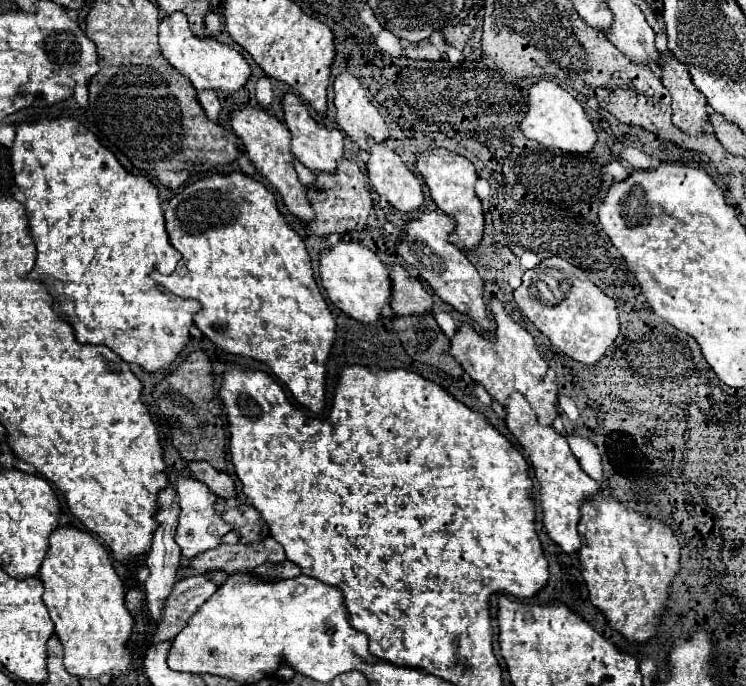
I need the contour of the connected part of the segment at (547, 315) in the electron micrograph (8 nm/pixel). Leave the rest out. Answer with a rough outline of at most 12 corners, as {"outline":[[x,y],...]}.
{"outline":[[561,257],[525,271],[521,313],[565,355],[597,363],[615,301]]}

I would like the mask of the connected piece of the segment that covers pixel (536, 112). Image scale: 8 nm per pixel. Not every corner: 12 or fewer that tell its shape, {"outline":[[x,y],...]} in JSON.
{"outline":[[545,79],[529,89],[525,137],[565,153],[597,143],[581,103]]}

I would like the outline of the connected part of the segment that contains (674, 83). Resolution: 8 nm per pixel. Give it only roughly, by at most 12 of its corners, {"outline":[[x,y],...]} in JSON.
{"outline":[[671,53],[657,65],[671,93],[673,125],[701,135],[707,101]]}

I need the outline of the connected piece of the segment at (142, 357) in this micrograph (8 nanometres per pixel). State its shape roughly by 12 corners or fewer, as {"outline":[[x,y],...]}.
{"outline":[[71,117],[19,125],[29,279],[147,373],[201,303],[157,187]]}

